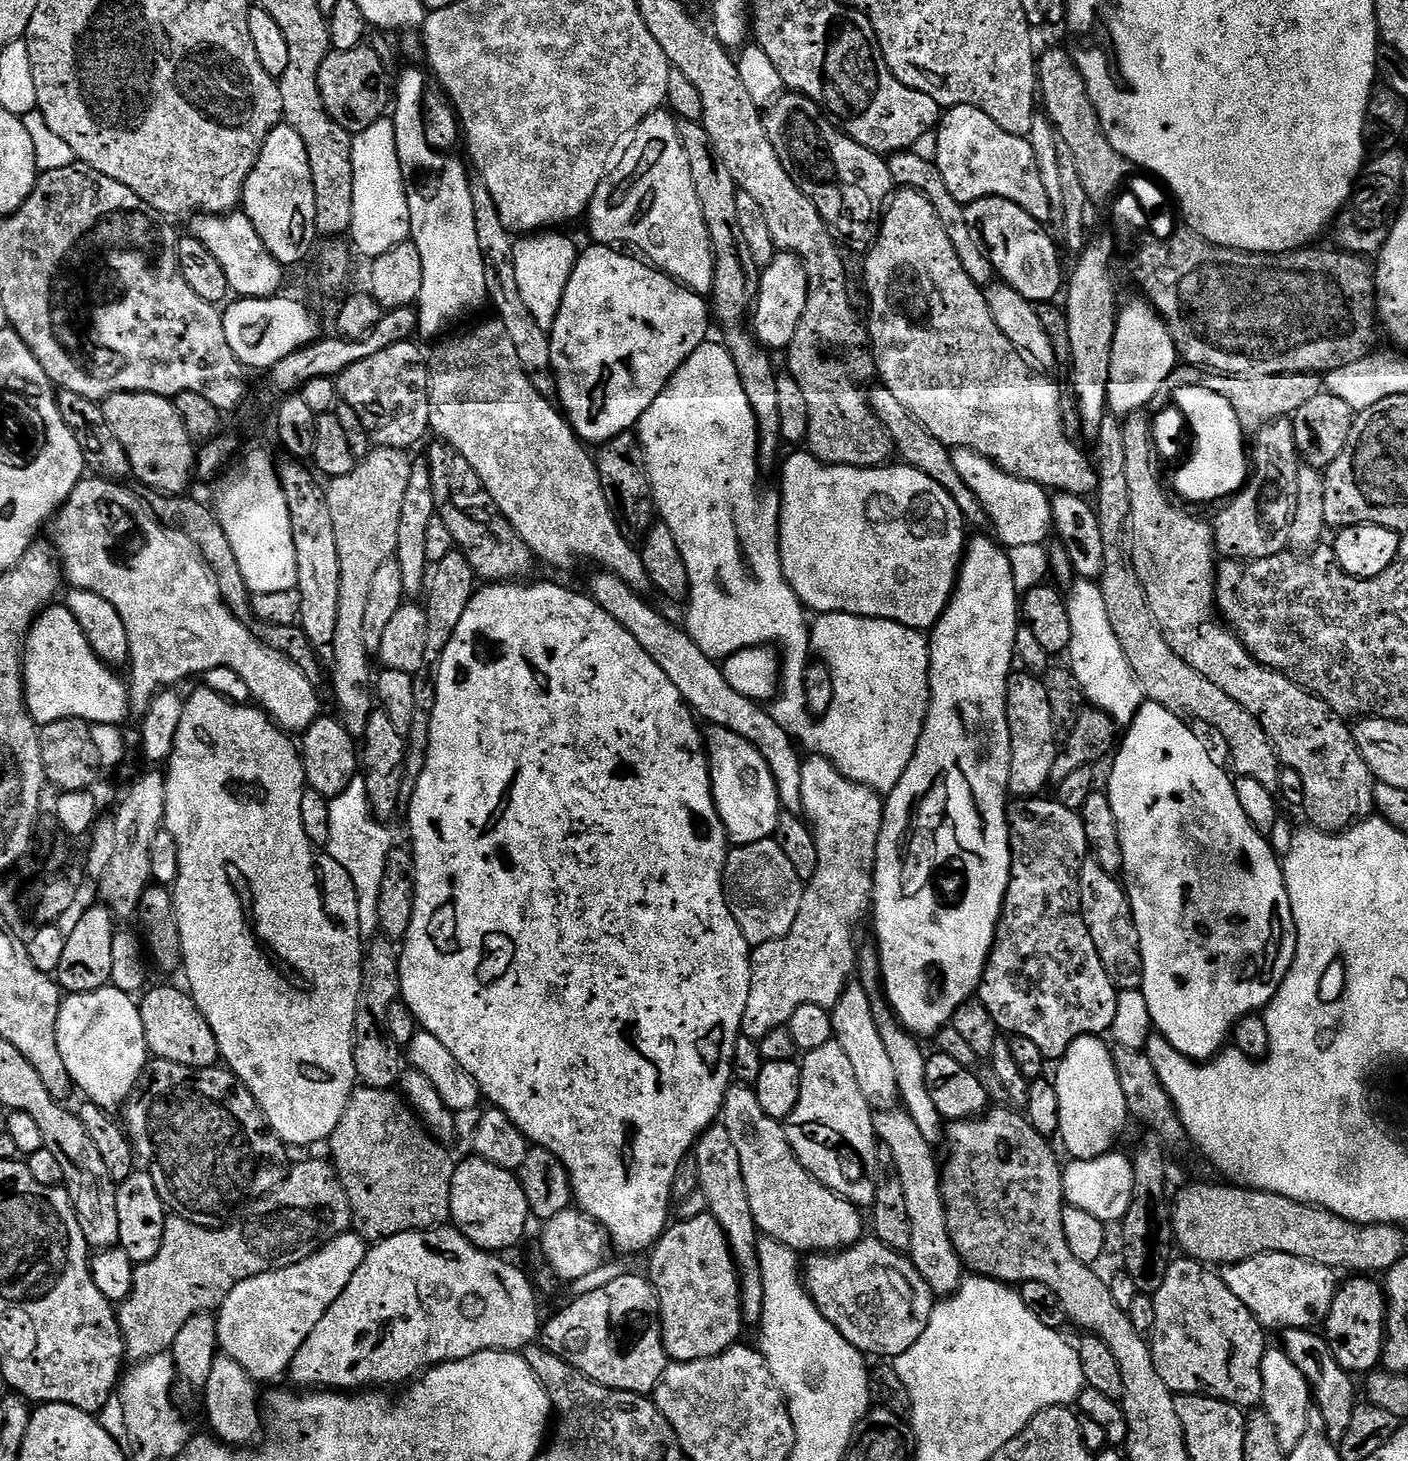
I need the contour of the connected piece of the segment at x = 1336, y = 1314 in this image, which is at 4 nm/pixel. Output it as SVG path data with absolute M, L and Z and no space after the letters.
M1356 1274L1348 1278L1345 1284L1343 1281L1336 1289L1330 1314L1322 1325L1332 1357L1336 1359L1338 1366L1342 1366L1349 1374L1371 1373L1381 1363L1384 1355L1386 1292L1372 1280L1375 1279Z

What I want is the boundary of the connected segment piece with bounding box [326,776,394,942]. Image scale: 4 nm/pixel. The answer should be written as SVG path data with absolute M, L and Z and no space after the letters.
M362 776L352 779L350 786L342 794L334 796L329 801L329 840L326 845L326 851L329 856L334 858L346 870L350 876L350 880L354 882L355 893L358 894L359 900L359 934L361 941L364 942L374 940L375 936L379 933L378 891L381 889L386 858L394 847L392 836L385 828L387 827L381 821L378 821L372 813L366 780Z

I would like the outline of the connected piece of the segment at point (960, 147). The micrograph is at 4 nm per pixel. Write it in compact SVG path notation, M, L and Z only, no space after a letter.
M969 104L947 109L935 134L938 150L934 163L953 201L956 199L961 206L967 206L975 200L997 196L1022 206L1022 210L1036 220L1048 222L1054 200L1042 184L1038 162L1028 138L1006 134L990 114Z

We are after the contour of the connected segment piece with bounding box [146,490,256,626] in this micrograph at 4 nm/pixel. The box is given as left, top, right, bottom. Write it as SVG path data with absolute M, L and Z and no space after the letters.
M152 490L147 495L146 503L157 522L163 524L165 528L172 528L175 532L181 532L190 538L190 542L196 544L196 549L208 563L208 568L216 580L216 585L220 587L220 595L224 605L231 610L234 618L238 618L238 622L248 620L245 626L252 624L256 616L252 612L250 593L242 578L242 570L238 570L238 560L234 558L234 550L230 550L230 540L226 538L226 534L216 518L215 511L209 505L207 508L206 505L191 500L191 495L188 494L165 494Z

